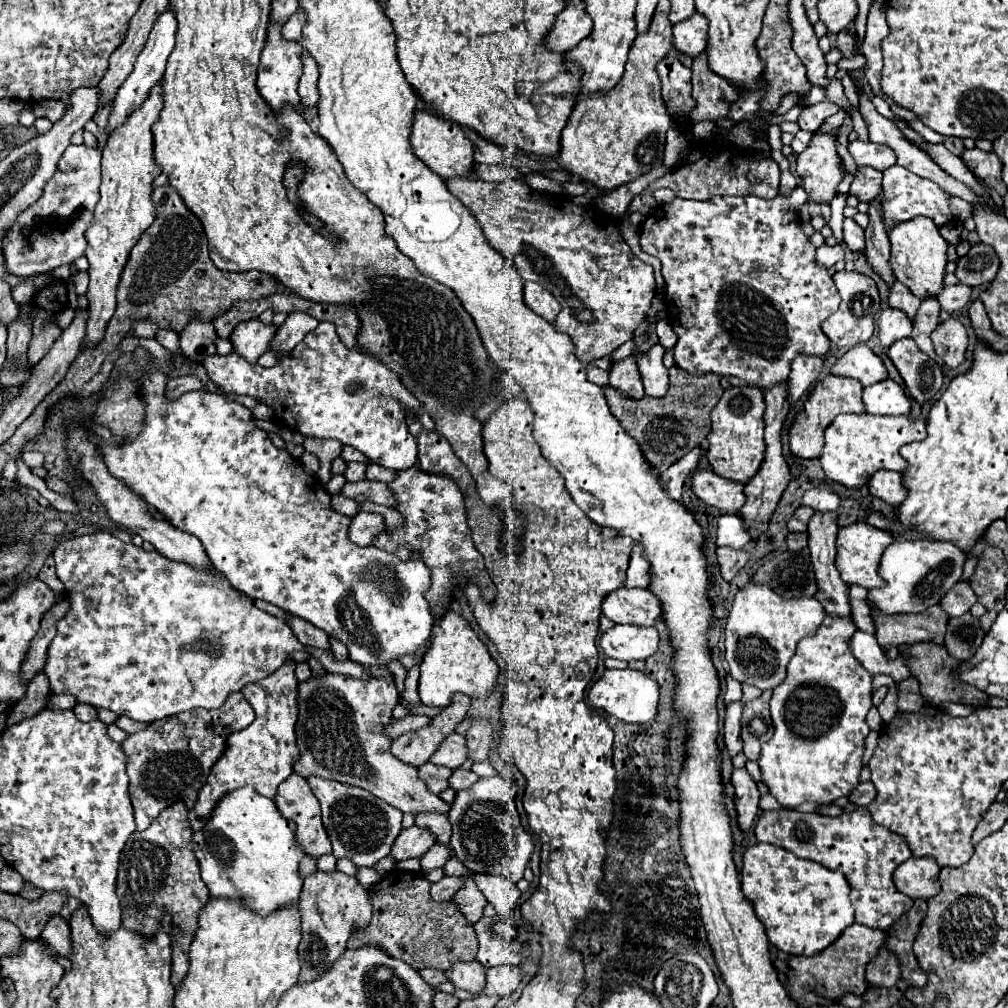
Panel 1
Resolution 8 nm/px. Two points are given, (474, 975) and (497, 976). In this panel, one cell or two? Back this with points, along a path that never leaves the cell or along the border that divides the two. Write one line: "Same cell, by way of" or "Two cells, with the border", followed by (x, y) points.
Two cells, with the border (479, 995), (480, 991), (482, 991), (482, 989), (485, 989), (486, 986), (485, 968)

